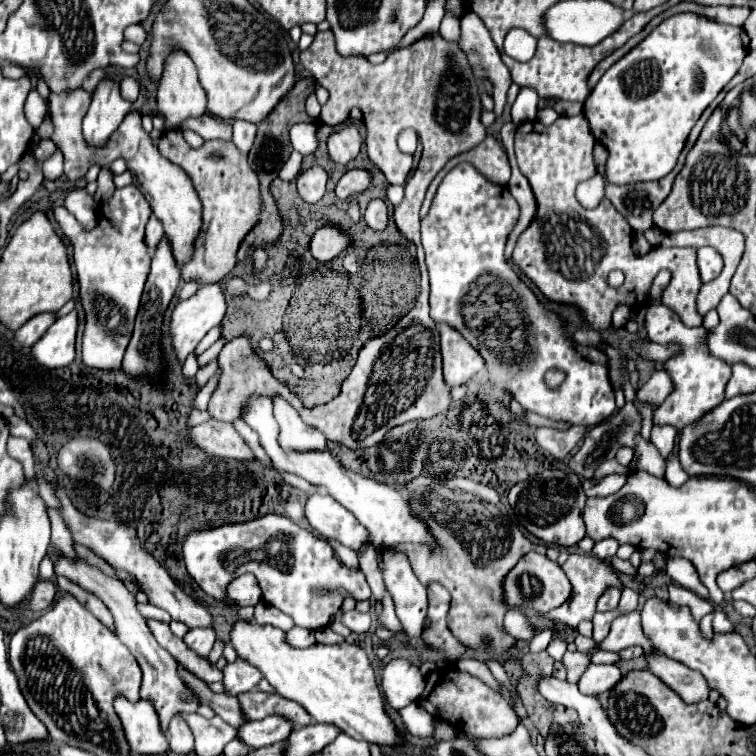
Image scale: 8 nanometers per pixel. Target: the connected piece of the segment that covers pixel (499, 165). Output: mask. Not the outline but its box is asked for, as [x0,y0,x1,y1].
[420,134,511,218]

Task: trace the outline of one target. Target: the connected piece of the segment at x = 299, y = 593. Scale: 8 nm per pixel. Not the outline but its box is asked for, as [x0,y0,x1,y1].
[184,514,372,630]

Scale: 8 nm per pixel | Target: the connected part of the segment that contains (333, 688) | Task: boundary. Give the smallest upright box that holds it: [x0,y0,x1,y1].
[230,620,408,748]

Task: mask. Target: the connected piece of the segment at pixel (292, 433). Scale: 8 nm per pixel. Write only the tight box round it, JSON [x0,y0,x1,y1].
[274,398,326,452]

